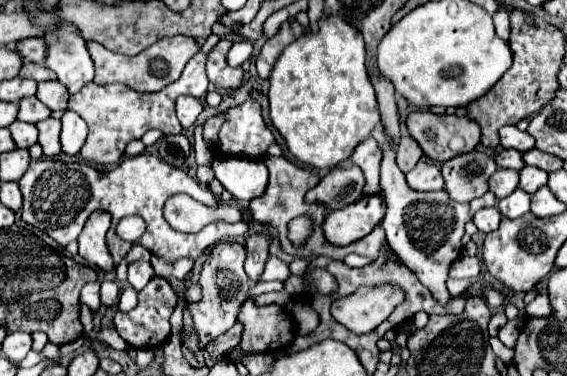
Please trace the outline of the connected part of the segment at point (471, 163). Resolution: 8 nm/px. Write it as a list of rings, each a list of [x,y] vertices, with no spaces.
[[[482,150],[460,154],[442,164],[446,192],[454,202],[472,202],[488,192],[488,178],[496,172],[496,162]]]

